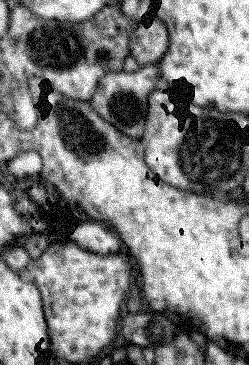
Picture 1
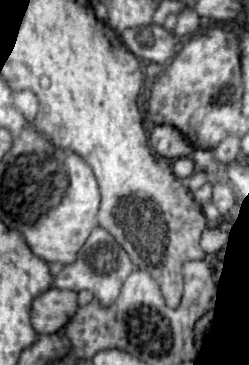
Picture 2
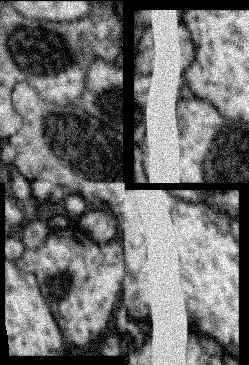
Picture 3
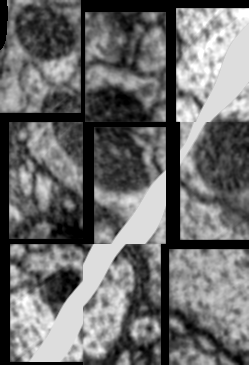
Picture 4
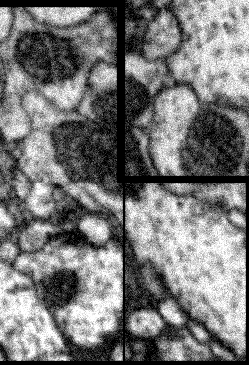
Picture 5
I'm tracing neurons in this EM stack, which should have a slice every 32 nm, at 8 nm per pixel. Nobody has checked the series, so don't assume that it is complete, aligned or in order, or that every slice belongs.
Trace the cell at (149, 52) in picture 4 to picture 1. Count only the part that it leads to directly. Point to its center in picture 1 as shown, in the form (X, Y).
(148, 43)

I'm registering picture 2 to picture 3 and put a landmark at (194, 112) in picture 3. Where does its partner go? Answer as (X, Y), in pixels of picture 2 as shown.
(53, 248)

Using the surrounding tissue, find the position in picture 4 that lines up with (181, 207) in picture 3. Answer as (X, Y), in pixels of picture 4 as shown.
(197, 202)

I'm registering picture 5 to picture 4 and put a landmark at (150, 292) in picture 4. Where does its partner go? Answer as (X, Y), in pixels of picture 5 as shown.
(144, 284)

